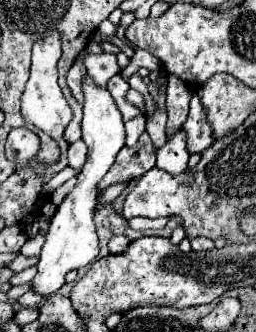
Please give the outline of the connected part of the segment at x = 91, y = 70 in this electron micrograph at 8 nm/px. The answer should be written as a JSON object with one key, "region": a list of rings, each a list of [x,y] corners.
{"region":[[[89,54],[85,58],[85,66],[87,74],[93,78],[93,84],[99,88],[107,88],[107,82],[121,72],[115,54]]]}

